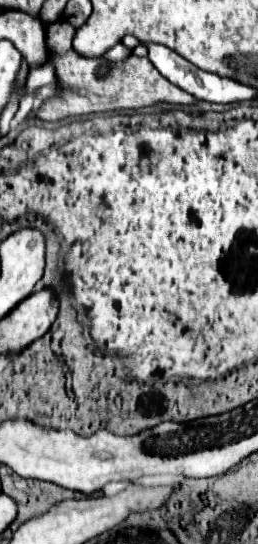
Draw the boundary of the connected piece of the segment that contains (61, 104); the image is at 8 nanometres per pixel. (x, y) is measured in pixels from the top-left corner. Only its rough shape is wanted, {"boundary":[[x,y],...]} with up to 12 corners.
{"boundary":[[75,29],[45,33],[63,89],[35,111],[45,121],[195,101],[147,57],[98,77],[100,58],[71,47]]}

